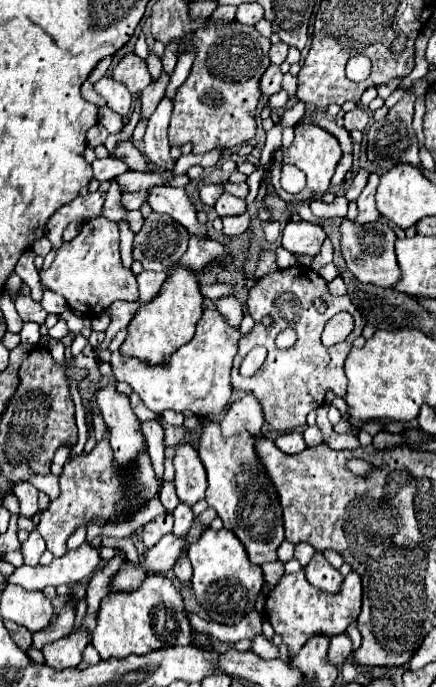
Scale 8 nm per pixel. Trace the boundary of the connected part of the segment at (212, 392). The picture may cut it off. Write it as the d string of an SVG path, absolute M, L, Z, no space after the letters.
M205 300L203 316L197 324L197 332L193 340L185 346L181 346L177 352L173 352L171 360L161 366L149 366L141 364L139 360L123 360L119 351L111 352L111 368L117 378L117 382L127 382L133 392L137 392L143 400L143 404L161 414L163 410L191 410L197 416L219 416L227 408L227 402L231 398L231 362L237 354L237 342L241 338L239 328L227 326L221 322L221 316L213 312L213 302Z

